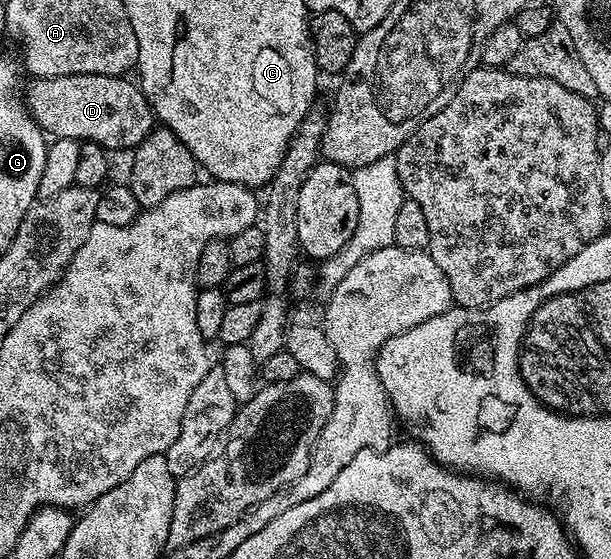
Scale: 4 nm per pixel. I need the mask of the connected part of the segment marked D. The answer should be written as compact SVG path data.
M111 75L39 77L24 86L23 100L35 123L50 138L94 141L106 151L132 151L155 128L155 118L140 84L132 85L129 80L128 76Z

